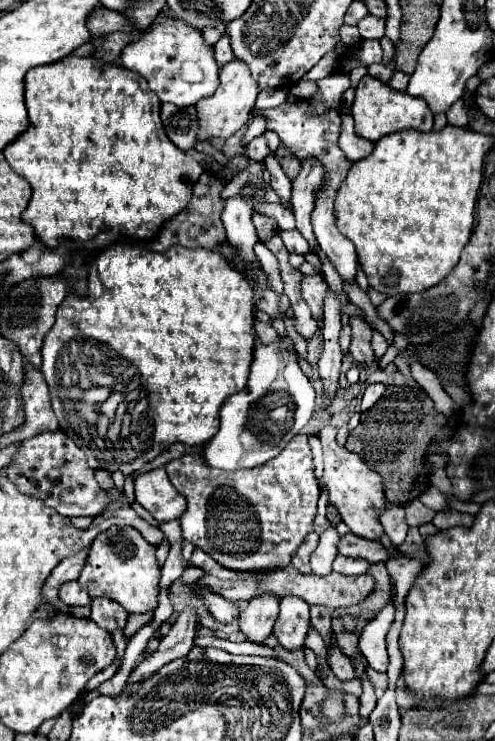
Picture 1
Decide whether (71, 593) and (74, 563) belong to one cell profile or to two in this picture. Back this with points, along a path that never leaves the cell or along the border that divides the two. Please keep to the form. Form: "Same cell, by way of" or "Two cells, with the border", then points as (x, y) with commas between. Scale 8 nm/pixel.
Two cells, with the border (70, 607), (68, 605), (65, 605), (58, 598), (58, 592), (61, 588), (61, 585), (67, 584), (69, 581), (78, 580)

